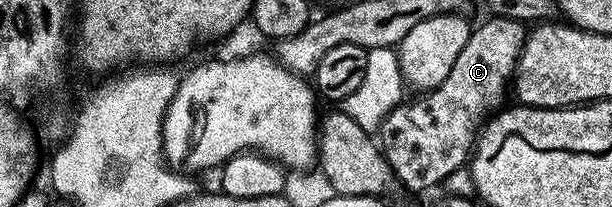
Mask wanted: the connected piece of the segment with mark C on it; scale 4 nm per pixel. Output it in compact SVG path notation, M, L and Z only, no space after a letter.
M503 16L487 19L486 23L481 23L478 27L476 24L470 30L467 45L463 45L459 57L455 57L455 65L451 65L451 73L447 73L447 81L443 81L443 85L439 85L434 91L418 94L413 97L417 99L410 103L409 100L402 101L383 121L379 132L379 146L402 188L405 186L409 191L425 191L436 183L437 186L444 184L448 175L466 166L487 116L502 106L501 91L510 90L511 80L517 74L517 58L525 44L527 27L526 24Z

